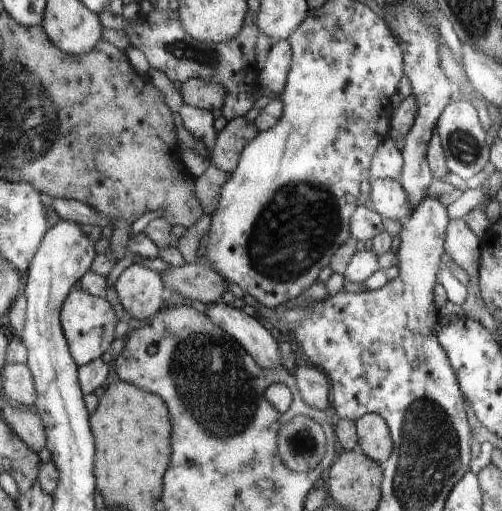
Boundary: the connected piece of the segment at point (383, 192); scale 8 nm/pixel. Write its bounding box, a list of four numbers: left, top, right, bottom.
[368,179,411,219]

